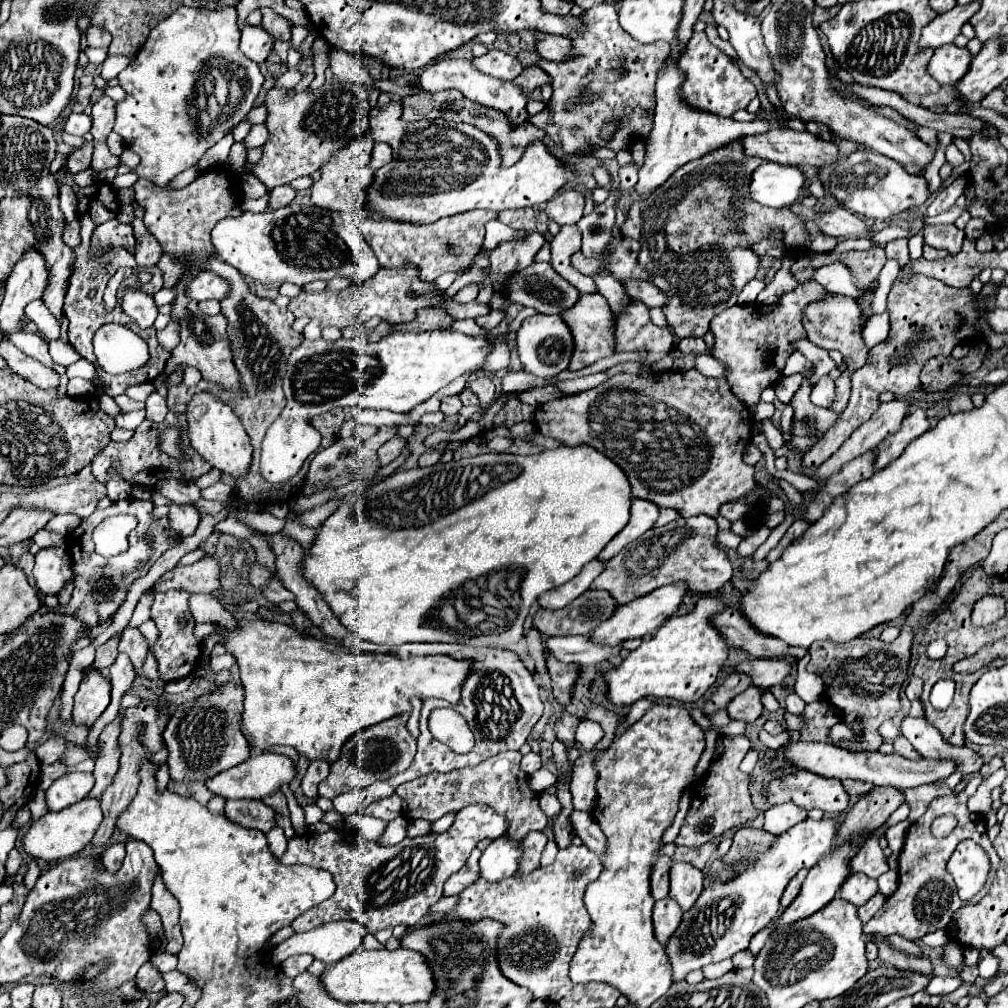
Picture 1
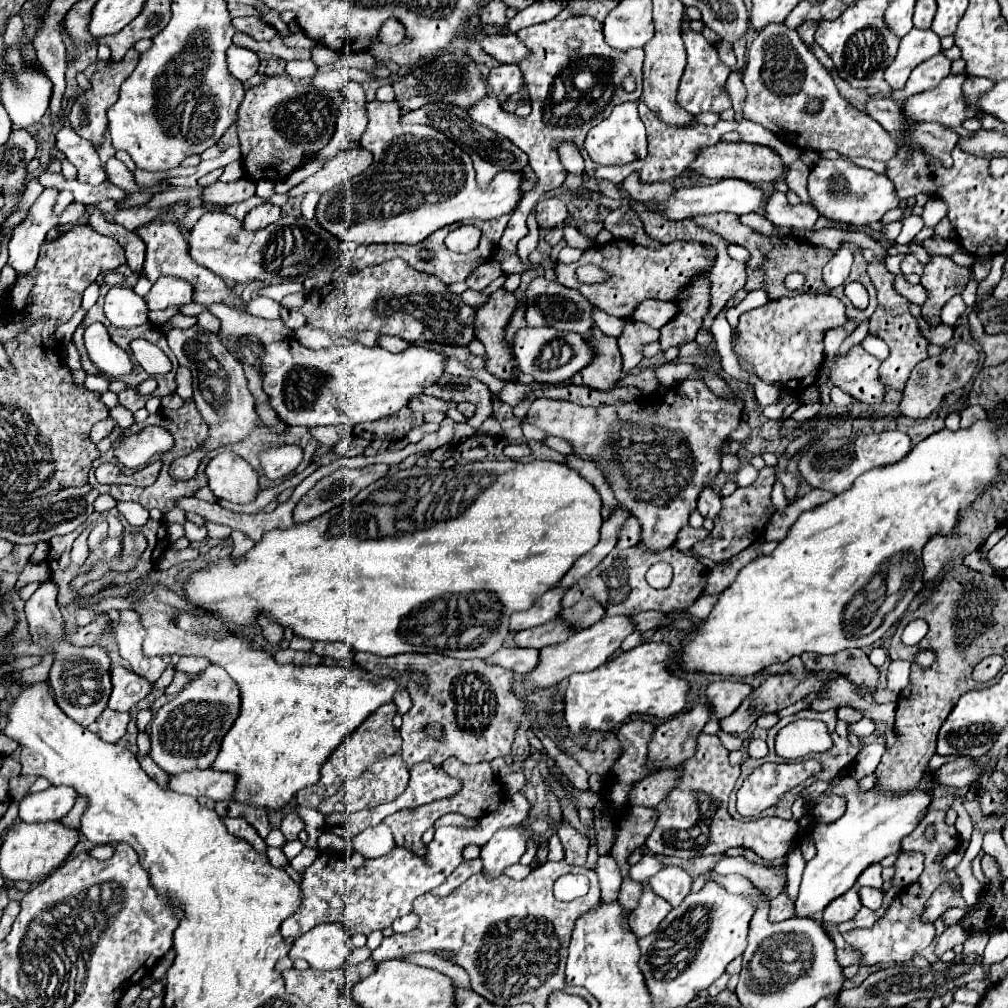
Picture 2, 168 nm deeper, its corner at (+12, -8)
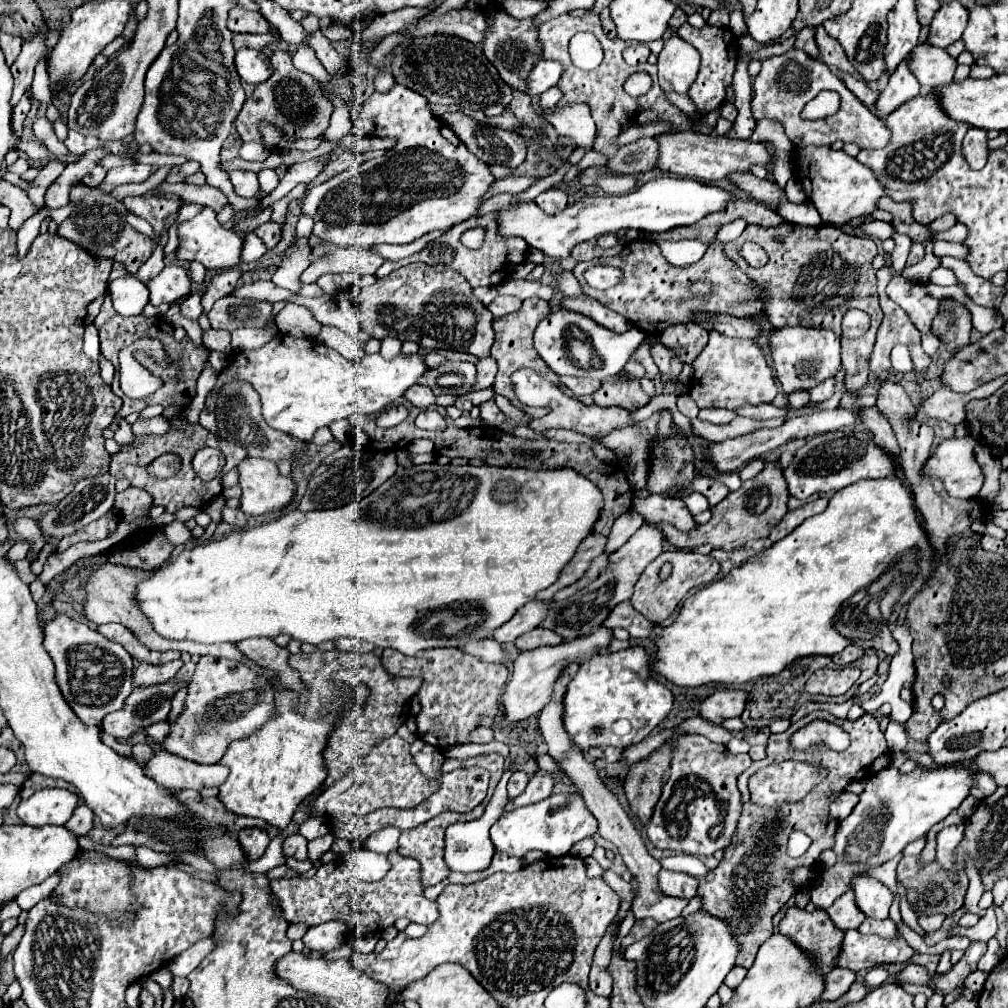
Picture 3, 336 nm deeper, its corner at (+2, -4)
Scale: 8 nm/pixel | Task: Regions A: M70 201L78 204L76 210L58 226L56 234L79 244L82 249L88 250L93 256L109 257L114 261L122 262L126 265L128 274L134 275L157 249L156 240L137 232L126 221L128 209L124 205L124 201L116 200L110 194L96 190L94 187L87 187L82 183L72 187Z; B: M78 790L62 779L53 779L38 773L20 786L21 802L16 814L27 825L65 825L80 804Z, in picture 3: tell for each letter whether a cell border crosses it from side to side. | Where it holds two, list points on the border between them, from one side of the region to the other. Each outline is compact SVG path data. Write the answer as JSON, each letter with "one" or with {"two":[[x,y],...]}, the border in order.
{"A":"one","B":{"two":[[76,794],[64,787],[47,786],[38,789],[27,799],[22,800]]}}

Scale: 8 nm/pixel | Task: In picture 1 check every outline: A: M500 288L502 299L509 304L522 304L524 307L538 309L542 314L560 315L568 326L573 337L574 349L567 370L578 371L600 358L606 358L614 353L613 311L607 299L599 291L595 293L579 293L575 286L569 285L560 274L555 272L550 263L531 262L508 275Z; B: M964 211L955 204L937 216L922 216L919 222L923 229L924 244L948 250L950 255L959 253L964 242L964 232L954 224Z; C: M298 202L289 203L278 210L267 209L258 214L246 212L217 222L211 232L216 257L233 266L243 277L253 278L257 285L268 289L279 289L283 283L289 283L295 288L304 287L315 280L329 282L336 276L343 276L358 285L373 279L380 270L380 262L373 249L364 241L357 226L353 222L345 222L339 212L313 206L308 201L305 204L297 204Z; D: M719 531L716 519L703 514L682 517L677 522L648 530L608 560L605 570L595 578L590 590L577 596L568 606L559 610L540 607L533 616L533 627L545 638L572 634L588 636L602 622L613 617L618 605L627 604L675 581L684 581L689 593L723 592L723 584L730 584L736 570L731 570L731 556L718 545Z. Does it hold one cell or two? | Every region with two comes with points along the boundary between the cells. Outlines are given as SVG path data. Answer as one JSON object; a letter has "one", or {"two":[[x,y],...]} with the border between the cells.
{"A":{"two":[[580,293],[576,301],[566,309],[563,309],[560,314]]},"B":{"two":[[920,224],[940,223],[953,225]]},"C":"one","D":{"two":[[590,589],[606,589],[616,599],[618,604]]}}

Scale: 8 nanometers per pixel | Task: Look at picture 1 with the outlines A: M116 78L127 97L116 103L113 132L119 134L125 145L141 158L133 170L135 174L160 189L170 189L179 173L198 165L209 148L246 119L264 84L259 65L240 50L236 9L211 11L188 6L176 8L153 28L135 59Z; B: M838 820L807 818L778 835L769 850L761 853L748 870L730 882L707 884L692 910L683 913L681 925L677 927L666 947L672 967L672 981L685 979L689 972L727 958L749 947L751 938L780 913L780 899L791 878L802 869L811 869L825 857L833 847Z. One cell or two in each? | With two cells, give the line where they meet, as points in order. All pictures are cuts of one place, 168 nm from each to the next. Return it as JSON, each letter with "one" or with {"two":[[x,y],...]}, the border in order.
{"A":"one","B":"one"}

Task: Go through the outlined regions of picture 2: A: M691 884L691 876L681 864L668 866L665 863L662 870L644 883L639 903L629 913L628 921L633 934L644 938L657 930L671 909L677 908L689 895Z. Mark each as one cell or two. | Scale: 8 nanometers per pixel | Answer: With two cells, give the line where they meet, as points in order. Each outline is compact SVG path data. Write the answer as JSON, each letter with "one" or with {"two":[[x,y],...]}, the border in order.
{"A":{"two":[[648,882],[648,885],[672,907]]}}

